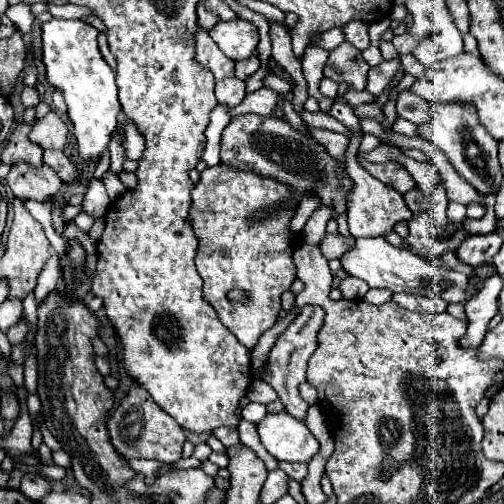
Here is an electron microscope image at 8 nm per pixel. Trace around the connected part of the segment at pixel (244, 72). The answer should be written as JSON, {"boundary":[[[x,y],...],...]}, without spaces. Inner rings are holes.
{"boundary":[[[256,49],[255,53],[251,57],[249,57],[249,59],[236,62],[236,77],[244,81],[246,78],[255,73],[259,69],[261,64],[258,56],[259,53]]]}

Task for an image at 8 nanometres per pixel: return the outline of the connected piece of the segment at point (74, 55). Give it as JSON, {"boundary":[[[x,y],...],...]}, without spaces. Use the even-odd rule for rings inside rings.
{"boundary":[[[51,19],[41,25],[43,41],[43,65],[45,81],[61,91],[67,107],[69,119],[75,127],[75,137],[79,145],[79,155],[83,159],[97,159],[111,141],[113,131],[119,125],[119,99],[115,71],[105,63],[97,47],[99,31],[81,19]]]}

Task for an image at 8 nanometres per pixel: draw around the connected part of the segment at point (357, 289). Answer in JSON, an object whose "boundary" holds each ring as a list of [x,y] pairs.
{"boundary":[[[347,277],[341,281],[339,289],[345,299],[361,299],[367,293],[367,283],[363,283],[361,279],[355,279],[355,277]]]}

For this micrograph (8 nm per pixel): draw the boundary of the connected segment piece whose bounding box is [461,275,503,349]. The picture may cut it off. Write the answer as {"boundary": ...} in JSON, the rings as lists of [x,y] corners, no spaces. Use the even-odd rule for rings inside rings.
{"boundary":[[[499,275],[489,277],[485,281],[485,287],[471,301],[465,303],[469,327],[467,327],[465,337],[461,339],[463,347],[477,349],[481,345],[481,341],[487,333],[489,321],[497,315],[497,299],[499,299],[501,289],[503,289],[503,279]]]}

